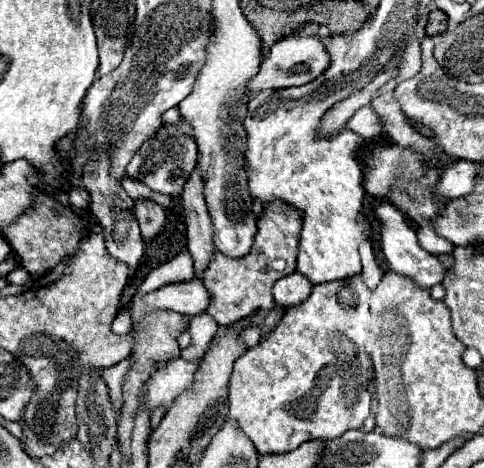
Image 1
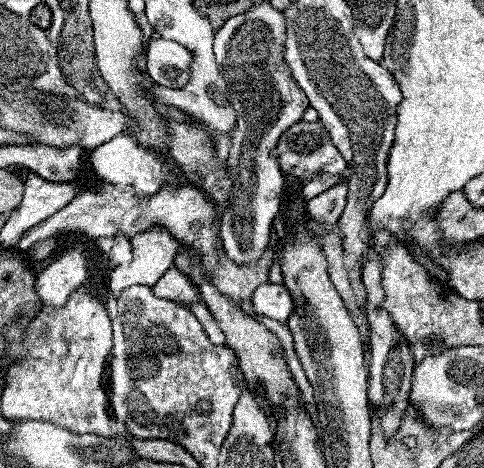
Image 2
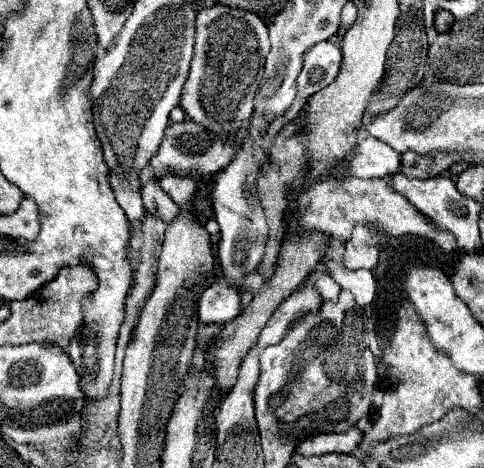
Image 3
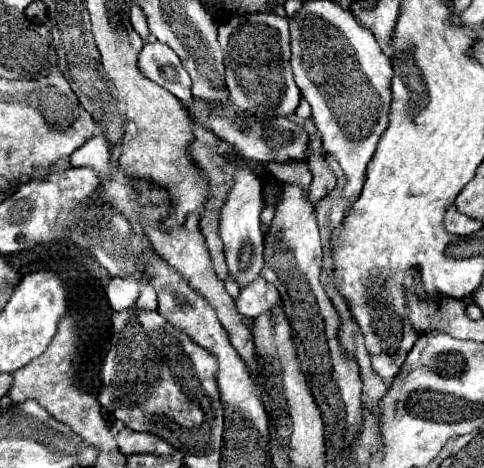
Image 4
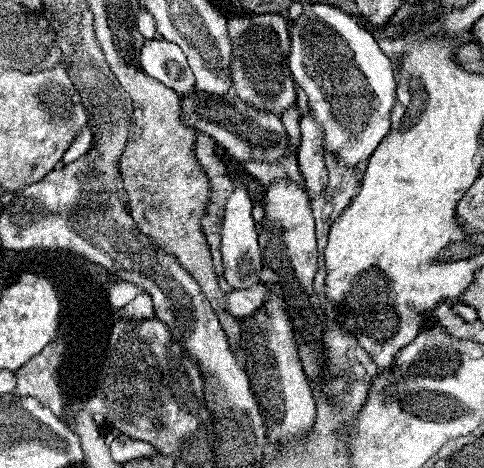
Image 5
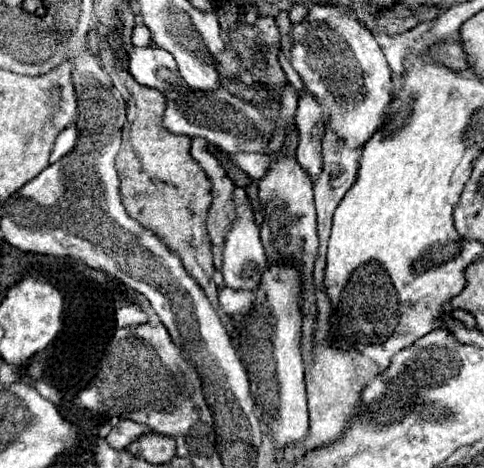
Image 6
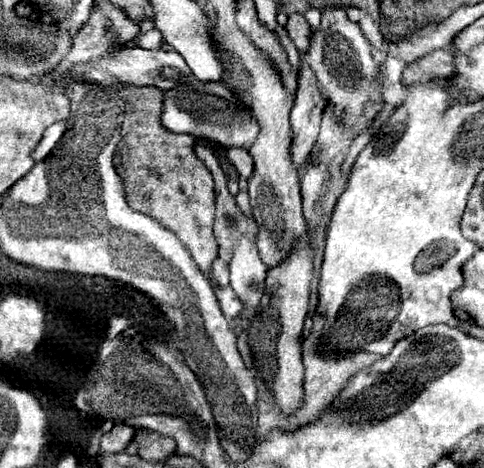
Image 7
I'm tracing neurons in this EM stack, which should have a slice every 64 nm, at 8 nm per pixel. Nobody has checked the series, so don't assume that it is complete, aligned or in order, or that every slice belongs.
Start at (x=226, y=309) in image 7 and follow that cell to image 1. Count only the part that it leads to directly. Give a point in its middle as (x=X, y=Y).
(x=189, y=299)

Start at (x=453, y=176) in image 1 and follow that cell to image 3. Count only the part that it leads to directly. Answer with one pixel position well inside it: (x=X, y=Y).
(x=436, y=197)

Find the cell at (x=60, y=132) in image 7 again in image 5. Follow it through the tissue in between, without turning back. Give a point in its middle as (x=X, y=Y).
(x=86, y=142)

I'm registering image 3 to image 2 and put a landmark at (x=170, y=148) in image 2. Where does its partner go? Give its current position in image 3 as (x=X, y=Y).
(x=315, y=151)

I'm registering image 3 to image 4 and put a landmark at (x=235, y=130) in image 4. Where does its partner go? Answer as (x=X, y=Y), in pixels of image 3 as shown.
(x=251, y=133)

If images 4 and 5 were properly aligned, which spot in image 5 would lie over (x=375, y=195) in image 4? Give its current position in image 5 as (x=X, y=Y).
(x=378, y=198)

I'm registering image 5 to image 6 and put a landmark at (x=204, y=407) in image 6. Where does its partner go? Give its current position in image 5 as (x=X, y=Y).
(x=201, y=414)

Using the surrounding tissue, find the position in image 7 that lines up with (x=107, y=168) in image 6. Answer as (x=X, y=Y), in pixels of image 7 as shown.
(x=108, y=164)

